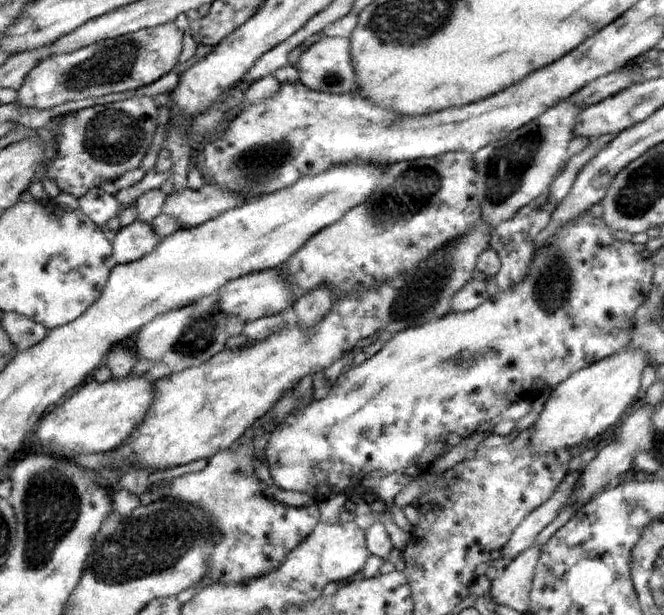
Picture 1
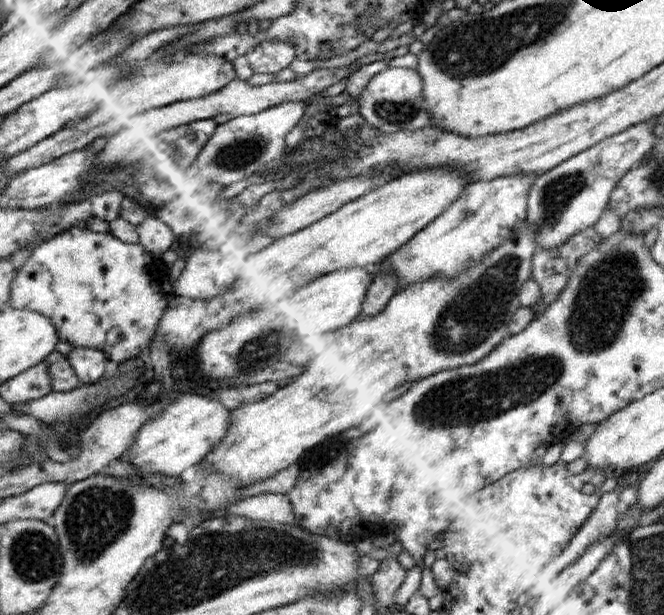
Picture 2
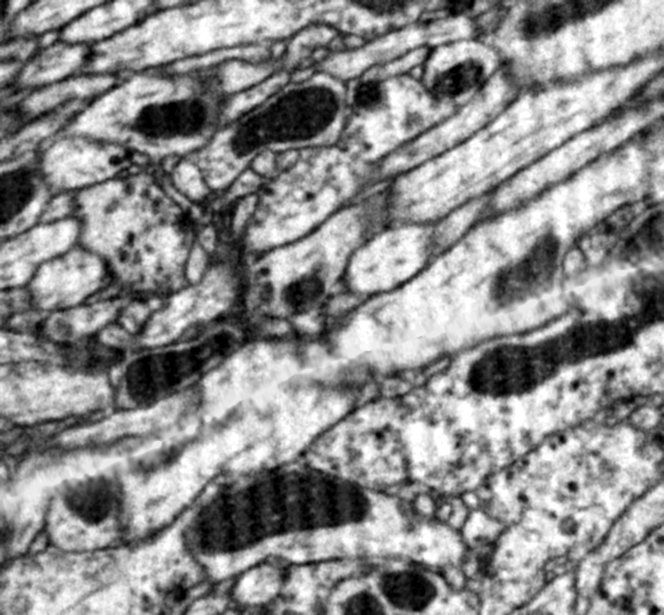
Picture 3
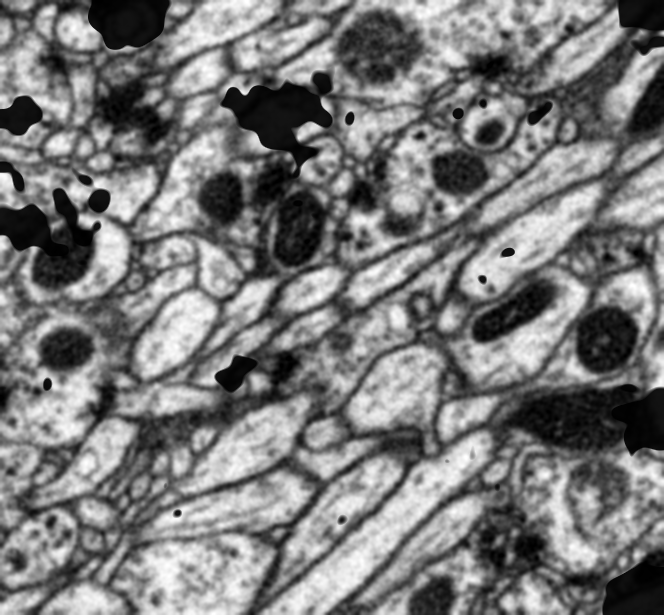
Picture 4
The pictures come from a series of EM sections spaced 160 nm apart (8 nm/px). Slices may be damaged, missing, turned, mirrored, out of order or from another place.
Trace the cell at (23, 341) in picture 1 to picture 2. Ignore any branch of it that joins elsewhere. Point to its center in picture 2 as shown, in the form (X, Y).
(89, 365)

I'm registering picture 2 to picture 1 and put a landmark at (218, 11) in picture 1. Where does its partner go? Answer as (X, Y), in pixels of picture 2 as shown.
(270, 37)

